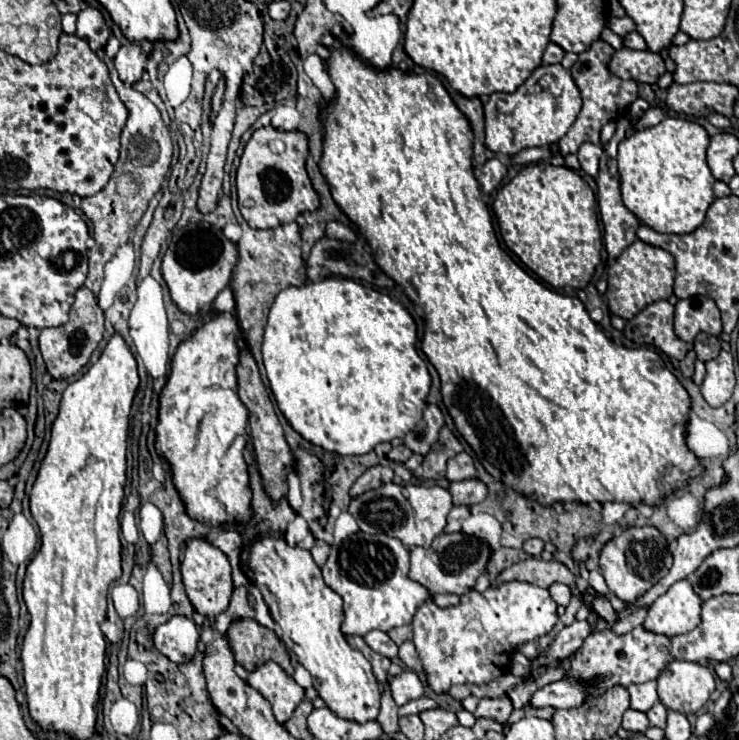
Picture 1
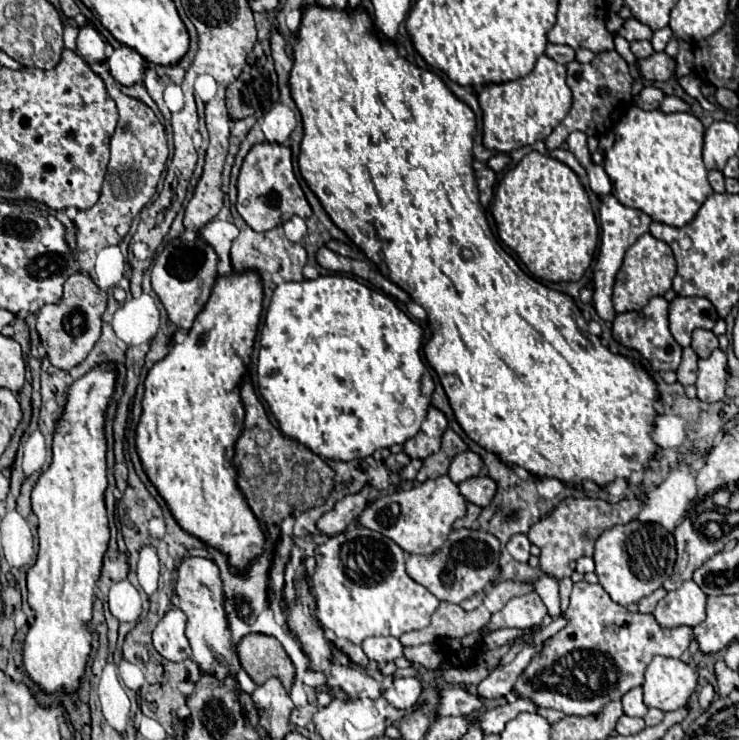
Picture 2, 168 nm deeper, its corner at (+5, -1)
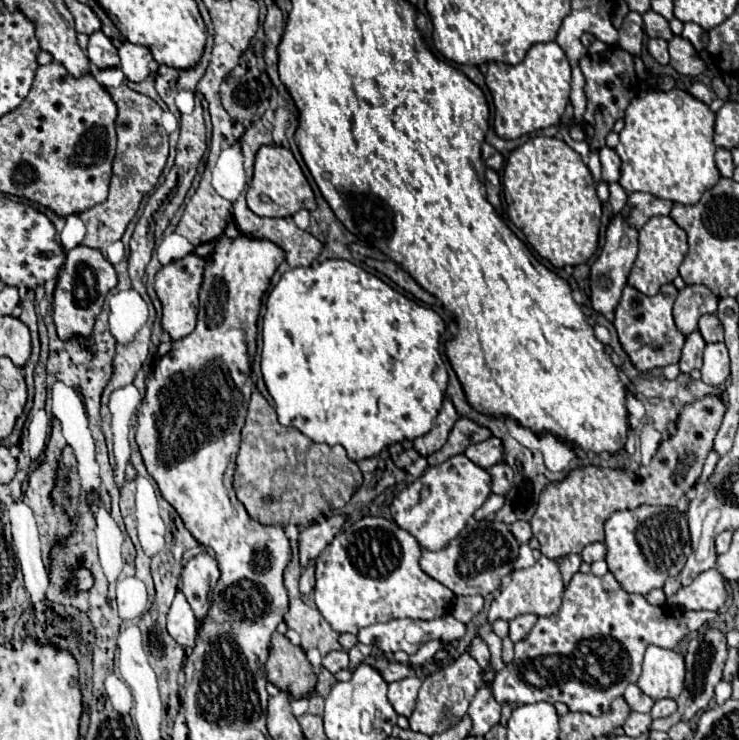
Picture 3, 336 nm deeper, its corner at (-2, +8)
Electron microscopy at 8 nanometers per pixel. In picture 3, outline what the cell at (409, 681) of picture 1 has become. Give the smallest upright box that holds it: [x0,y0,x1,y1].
[389,674,421,718]

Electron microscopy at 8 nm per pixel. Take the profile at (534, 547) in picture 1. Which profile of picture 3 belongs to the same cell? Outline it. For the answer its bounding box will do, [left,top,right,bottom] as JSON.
[511,520,533,544]

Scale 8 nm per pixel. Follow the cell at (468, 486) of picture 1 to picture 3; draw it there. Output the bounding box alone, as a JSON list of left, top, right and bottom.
[487,462,513,496]

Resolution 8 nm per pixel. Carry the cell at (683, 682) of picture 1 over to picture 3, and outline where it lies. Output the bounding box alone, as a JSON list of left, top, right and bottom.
[637,646,685,700]

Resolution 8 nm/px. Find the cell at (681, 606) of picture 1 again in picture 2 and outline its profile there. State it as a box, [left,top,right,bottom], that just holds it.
[654,581,706,627]

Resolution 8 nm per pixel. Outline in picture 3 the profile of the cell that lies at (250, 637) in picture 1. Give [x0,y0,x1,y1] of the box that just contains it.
[265,632,317,698]

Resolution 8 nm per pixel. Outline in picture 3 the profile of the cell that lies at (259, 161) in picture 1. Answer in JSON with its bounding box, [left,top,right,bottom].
[247,146,315,218]

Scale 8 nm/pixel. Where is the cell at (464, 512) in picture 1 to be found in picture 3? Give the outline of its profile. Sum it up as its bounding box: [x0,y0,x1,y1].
[473,494,505,520]

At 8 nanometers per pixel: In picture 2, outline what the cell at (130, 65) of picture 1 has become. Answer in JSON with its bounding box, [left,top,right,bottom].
[108,47,144,85]

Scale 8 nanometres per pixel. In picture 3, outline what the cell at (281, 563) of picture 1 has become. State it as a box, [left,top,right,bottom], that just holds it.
[381,662,411,682]

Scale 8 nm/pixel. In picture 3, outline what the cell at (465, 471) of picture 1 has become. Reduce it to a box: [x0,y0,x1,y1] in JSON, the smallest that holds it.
[465,438,503,468]

